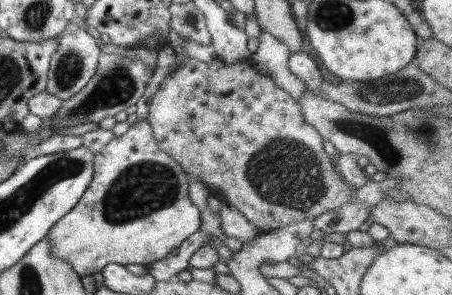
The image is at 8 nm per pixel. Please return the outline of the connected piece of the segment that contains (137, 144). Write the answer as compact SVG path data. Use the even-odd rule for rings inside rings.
M138 119L136 123L129 126L129 129L122 136L114 137L108 144L94 155L94 174L89 182L88 188L84 191L81 199L76 203L72 210L65 214L52 228L48 231L47 237L51 240L51 253L59 259L64 259L80 275L80 277L90 276L101 270L110 263L121 265L126 264L152 264L157 260L166 258L175 248L178 248L190 234L198 232L200 228L200 210L196 207L188 196L188 176L183 168L166 154L157 144L152 134L151 124L144 120Z

